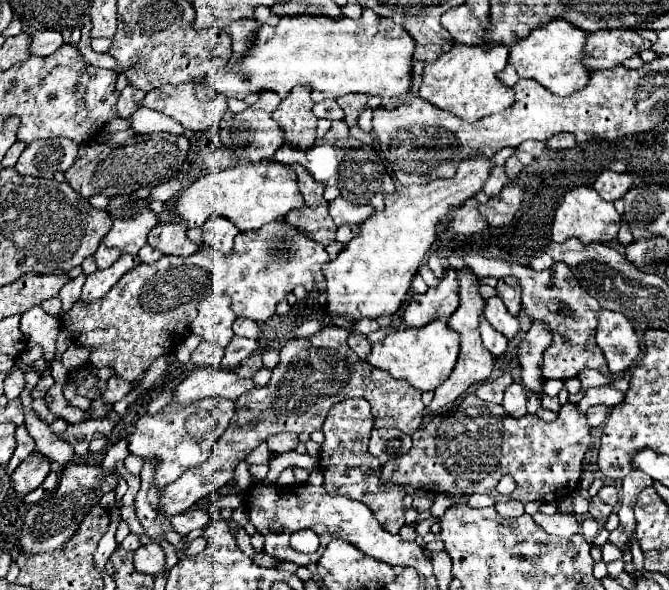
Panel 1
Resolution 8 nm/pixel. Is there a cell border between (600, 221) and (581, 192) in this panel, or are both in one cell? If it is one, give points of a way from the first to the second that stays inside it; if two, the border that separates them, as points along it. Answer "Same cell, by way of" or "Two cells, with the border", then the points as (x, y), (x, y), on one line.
Same cell, by way of (588, 211)

